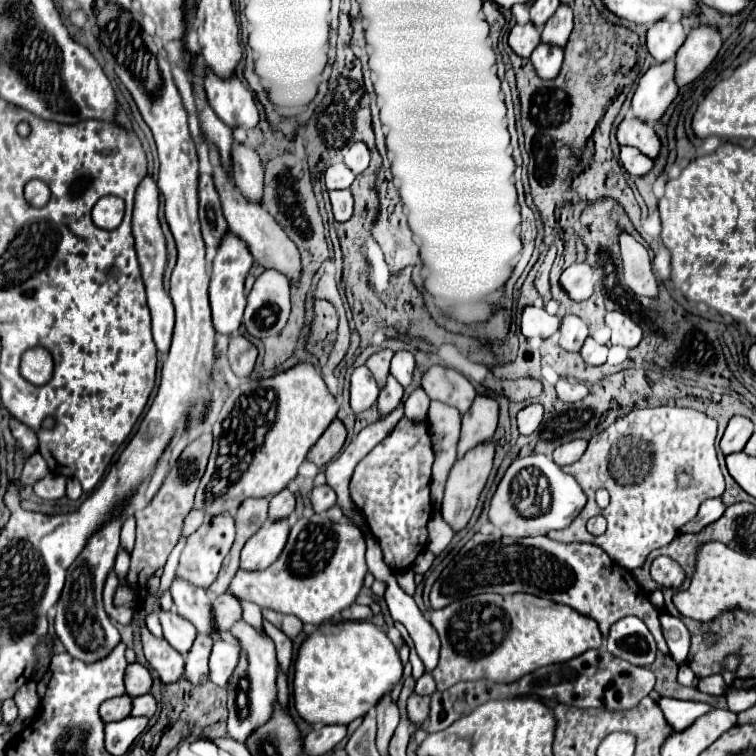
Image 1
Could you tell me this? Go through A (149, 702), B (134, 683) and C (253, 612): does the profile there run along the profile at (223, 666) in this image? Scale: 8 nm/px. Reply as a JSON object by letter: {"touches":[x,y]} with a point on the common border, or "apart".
{"A":"apart","B":"apart","C":"apart"}

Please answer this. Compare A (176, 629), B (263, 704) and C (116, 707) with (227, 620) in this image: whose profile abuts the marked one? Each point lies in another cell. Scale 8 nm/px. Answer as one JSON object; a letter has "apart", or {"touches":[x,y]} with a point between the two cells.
{"A":"apart","B":{"touches":[234,624]},"C":"apart"}

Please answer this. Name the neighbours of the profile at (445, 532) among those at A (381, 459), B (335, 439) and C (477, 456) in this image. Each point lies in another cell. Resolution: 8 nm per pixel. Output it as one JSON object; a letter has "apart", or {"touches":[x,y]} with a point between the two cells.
{"A":{"touches":[427,531]},"B":"apart","C":{"touches":[446,523]}}

